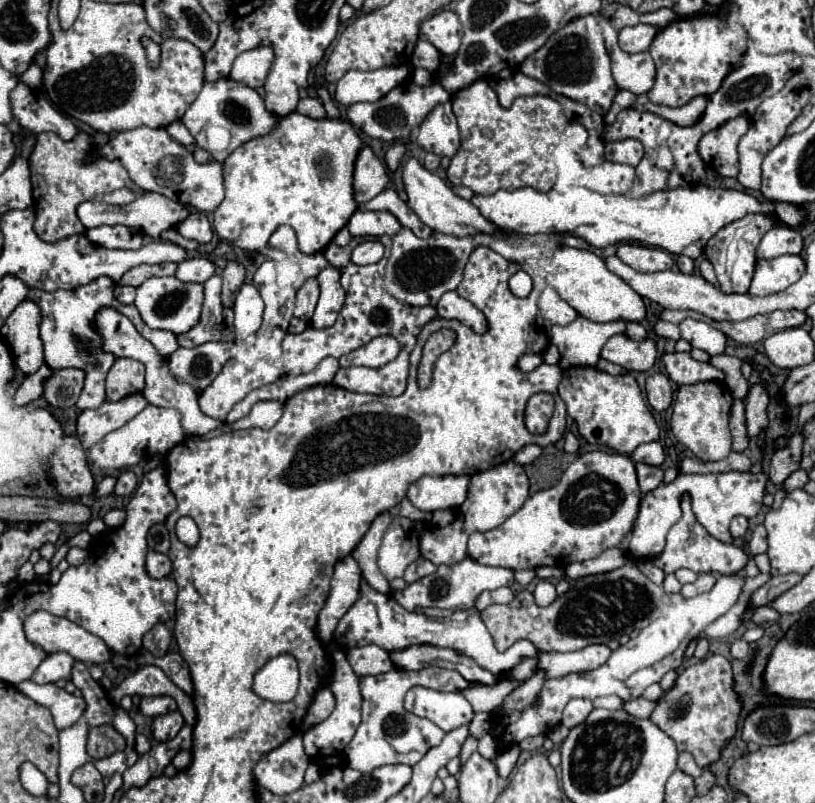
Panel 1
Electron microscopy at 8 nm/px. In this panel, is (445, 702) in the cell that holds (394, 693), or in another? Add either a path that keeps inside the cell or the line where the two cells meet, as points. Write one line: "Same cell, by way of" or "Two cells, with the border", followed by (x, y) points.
Two cells, with the border (446, 732), (441, 730), (430, 719), (418, 717), (418, 715), (406, 711), (404, 707), (406, 693), (416, 685), (445, 693), (461, 693)

